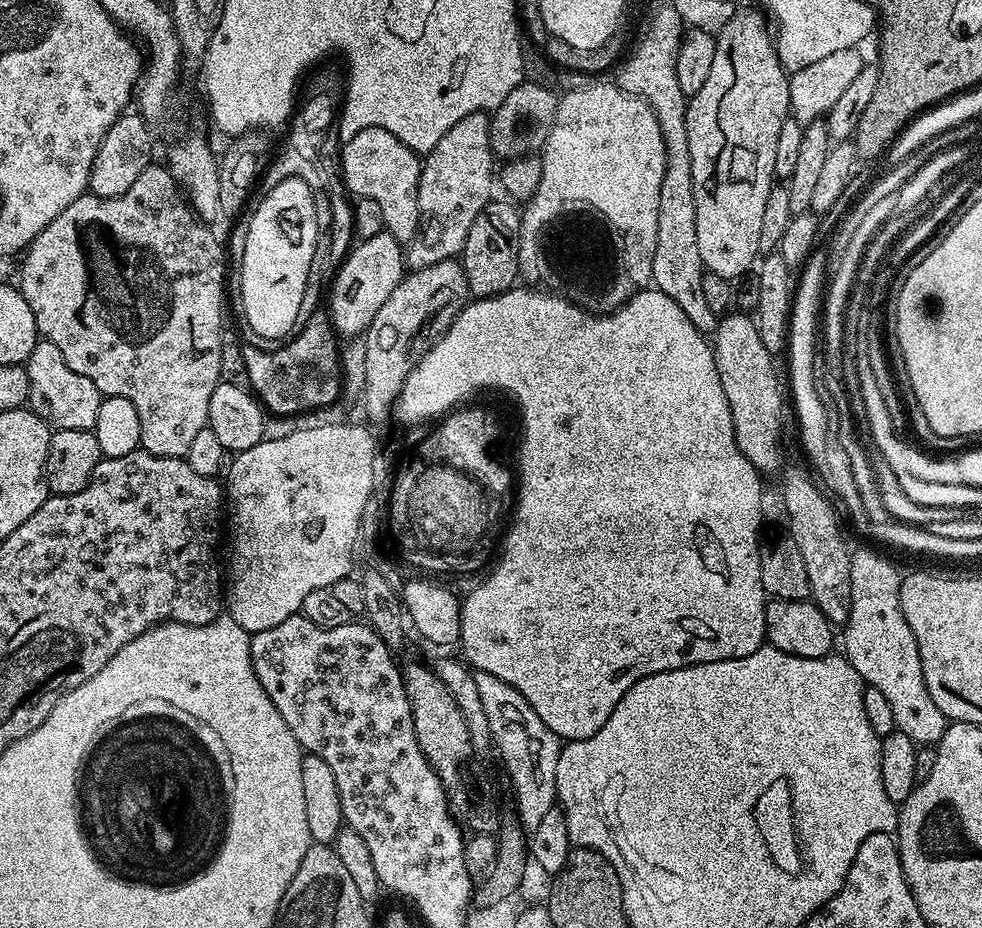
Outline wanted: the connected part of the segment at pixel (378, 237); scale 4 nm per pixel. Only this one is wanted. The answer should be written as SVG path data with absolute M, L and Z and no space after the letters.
M388 231L374 234L374 238L366 238L355 246L357 248L352 248L336 269L330 285L332 297L328 296L326 300L326 311L332 318L332 324L344 338L363 337L370 322L374 322L374 314L382 310L382 302L390 298L394 286L398 286L398 282L406 275L405 249L401 241L393 238Z

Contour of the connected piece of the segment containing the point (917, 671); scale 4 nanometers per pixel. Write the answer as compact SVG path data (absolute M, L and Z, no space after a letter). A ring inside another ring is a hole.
M860 548L851 553L852 563L852 580L850 582L850 598L849 618L847 623L843 625L844 631L844 649L843 655L854 666L854 670L858 670L858 674L864 679L865 685L882 690L882 694L886 697L886 702L890 702L890 710L894 713L894 722L896 723L896 731L906 734L918 746L935 746L940 743L942 734L948 729L950 721L944 717L942 710L938 710L938 705L934 702L934 698L930 698L930 690L926 690L926 682L922 678L922 658L918 654L918 642L914 642L914 630L910 630L910 622L906 622L906 614L902 614L902 602L900 601L900 581L902 572L899 572L890 561L884 556L879 556L876 552L871 552L868 548Z

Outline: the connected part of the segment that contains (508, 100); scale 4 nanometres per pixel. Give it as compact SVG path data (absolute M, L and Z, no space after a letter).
M525 82L520 84L495 108L490 116L490 146L493 157L501 161L517 160L523 156L539 153L550 138L556 121L557 93L542 86Z

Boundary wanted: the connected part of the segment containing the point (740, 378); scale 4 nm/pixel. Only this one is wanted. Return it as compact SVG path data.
M729 311L719 317L710 340L718 378L722 378L722 390L726 390L726 402L730 402L738 450L742 450L757 472L779 473L782 468L780 427L784 424L786 396L780 393L780 380L776 377L777 361L768 353L766 346L762 346L762 334L758 334L755 319L736 311Z

